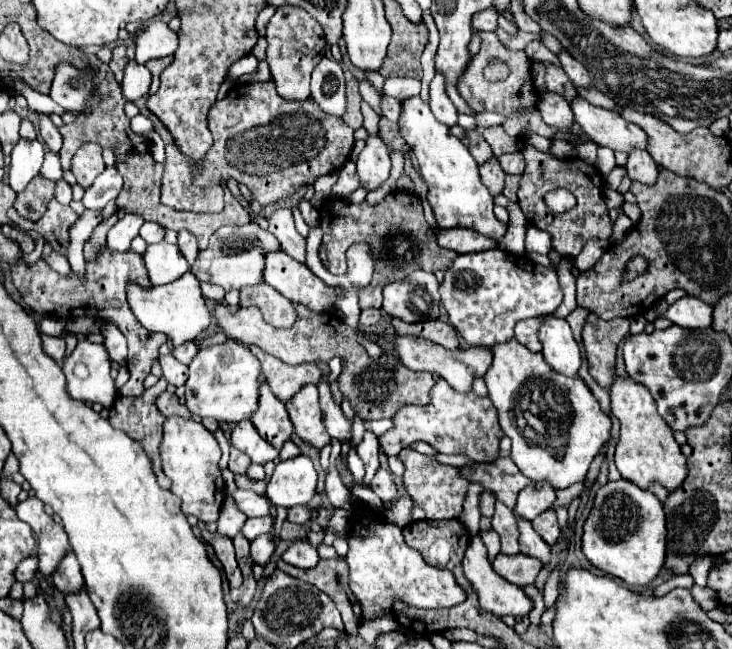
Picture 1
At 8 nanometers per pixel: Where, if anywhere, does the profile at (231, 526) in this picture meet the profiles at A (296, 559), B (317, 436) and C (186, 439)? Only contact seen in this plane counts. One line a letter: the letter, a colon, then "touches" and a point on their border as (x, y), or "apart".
A: apart
B: apart
C: touches (220, 507)

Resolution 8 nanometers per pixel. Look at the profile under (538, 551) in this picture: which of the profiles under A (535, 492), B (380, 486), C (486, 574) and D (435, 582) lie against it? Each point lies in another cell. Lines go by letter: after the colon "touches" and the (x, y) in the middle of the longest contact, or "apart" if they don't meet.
A: touches (524, 519)
B: apart
C: apart
D: apart

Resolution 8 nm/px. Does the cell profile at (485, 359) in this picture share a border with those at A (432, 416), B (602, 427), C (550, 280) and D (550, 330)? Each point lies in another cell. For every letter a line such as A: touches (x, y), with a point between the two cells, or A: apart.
A: touches (452, 387)
B: touches (491, 362)
C: touches (477, 345)
D: apart

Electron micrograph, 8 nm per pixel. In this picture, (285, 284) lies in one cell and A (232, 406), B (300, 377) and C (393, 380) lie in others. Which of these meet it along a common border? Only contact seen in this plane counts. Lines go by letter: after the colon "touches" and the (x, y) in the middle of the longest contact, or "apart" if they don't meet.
A: apart
B: apart
C: touches (310, 309)

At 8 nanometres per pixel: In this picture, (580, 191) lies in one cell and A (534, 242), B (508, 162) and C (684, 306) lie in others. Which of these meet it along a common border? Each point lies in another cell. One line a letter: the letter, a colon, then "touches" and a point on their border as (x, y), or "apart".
A: touches (544, 230)
B: touches (524, 162)
C: apart

